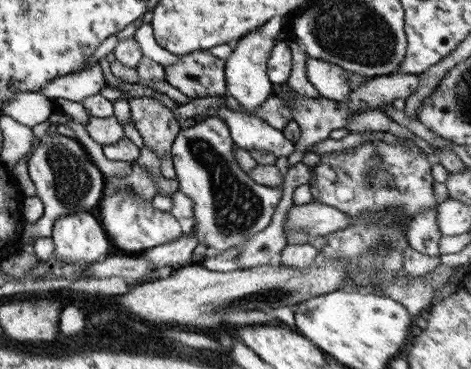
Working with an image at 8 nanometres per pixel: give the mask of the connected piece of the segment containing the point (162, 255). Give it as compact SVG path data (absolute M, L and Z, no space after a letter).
M193 231L183 233L177 240L161 244L147 249L142 253L142 257L153 265L155 269L162 266L171 266L174 270L192 263L192 253L199 243L199 238Z

